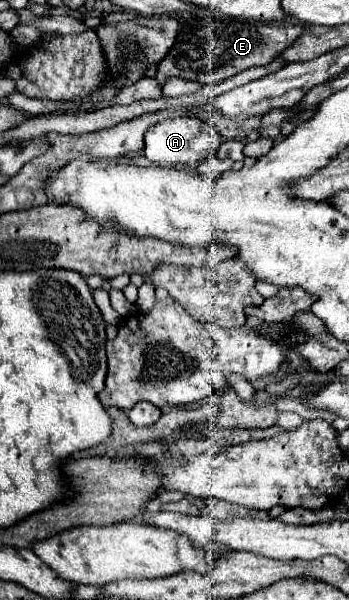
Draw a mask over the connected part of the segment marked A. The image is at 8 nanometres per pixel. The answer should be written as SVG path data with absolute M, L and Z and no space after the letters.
M174 117L174 119L164 119L156 125L152 125L148 131L146 131L146 159L158 167L172 167L172 165L190 165L190 163L198 163L198 161L204 161L208 159L216 149L218 145L222 143L220 141L220 135L218 131L202 121L202 119L196 119L196 117Z

